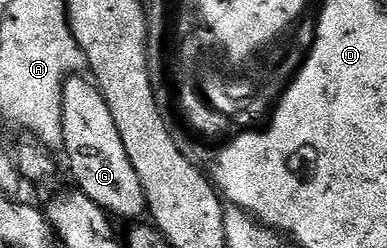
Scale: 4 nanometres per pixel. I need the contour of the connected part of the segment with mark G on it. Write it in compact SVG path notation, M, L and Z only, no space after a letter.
M80 73L70 75L62 89L63 154L68 154L68 167L83 195L117 220L136 219L145 214L148 205L142 181L138 181L138 173L134 173L134 165L126 157L126 145L118 137L118 125L110 117L110 105L106 105L95 82L84 77Z

